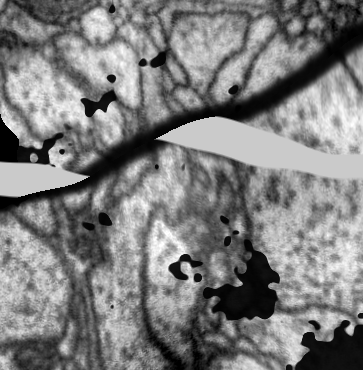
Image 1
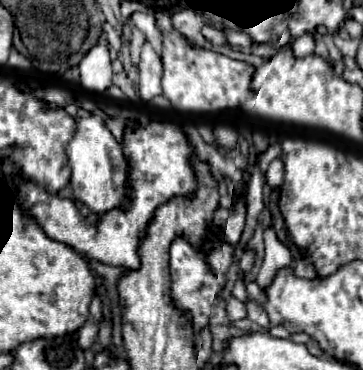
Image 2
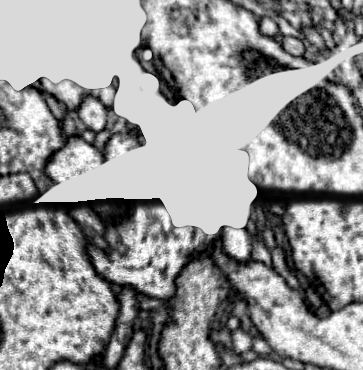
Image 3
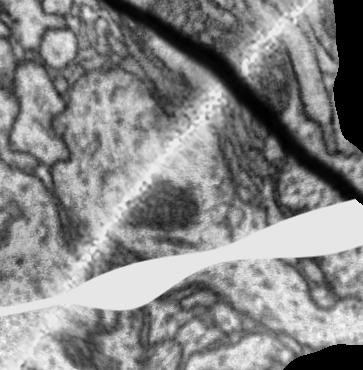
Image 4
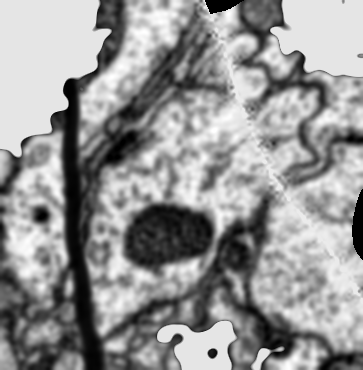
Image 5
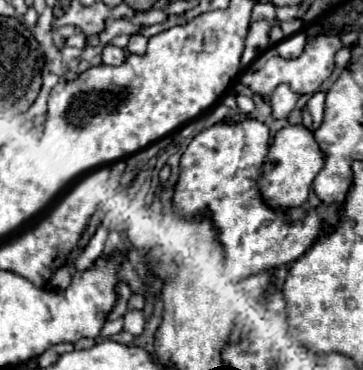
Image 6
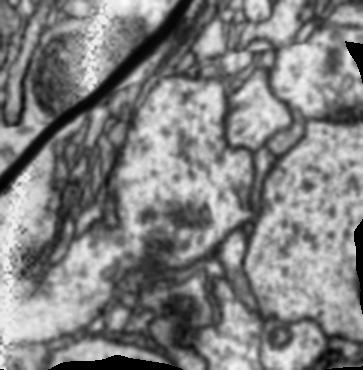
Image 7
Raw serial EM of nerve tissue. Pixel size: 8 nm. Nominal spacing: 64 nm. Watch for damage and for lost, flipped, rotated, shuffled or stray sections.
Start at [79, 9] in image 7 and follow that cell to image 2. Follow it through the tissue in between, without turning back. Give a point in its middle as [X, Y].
[303, 47]

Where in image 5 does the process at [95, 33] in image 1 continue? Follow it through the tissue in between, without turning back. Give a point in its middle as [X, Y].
[243, 45]

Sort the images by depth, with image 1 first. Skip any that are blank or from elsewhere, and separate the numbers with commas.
1, 2, 6, 3, 7, 4, 5

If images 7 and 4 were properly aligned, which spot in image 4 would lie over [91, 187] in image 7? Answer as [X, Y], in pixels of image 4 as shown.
[236, 171]

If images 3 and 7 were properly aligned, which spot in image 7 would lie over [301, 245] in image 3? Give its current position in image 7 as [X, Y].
[49, 222]

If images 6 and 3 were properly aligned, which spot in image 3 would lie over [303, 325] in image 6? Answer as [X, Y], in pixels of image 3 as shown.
[97, 337]

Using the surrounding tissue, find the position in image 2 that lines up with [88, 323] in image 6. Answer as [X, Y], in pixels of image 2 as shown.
[280, 314]

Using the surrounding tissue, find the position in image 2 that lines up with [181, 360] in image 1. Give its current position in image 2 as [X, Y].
[212, 339]

